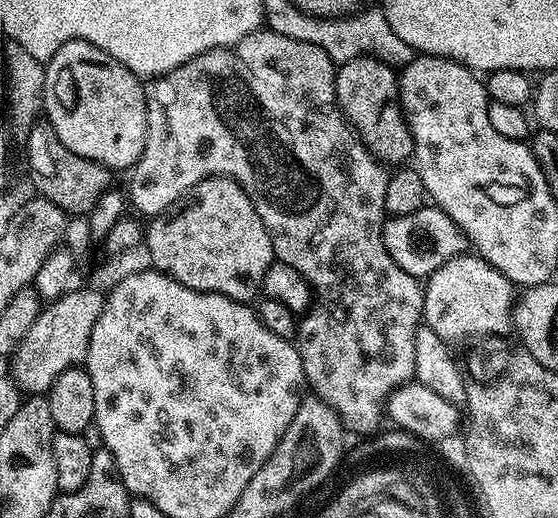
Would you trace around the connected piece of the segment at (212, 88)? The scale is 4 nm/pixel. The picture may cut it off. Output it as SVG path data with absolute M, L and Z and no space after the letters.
M258 30L247 34L238 44L227 48L212 48L203 54L199 54L195 58L191 58L187 62L183 62L183 66L179 66L175 70L171 70L165 76L159 76L148 81L145 89L145 101L149 107L149 117L147 118L147 142L143 146L143 154L137 159L136 164L133 165L129 176L129 188L127 187L127 200L137 212L142 212L145 218L152 218L158 216L160 212L165 212L171 207L178 198L182 196L189 188L193 188L199 182L203 182L212 176L225 176L228 180L234 180L242 190L251 198L251 202L255 206L255 210L259 214L259 218L263 218L263 226L268 230L270 236L273 238L273 254L280 263L289 264L295 270L299 270L299 274L303 274L303 278L309 283L310 288L313 289L315 303L310 307L309 311L300 317L295 343L297 346L297 353L301 356L303 362L303 374L305 375L306 385L311 389L313 387L312 395L323 401L327 406L331 406L337 412L337 416L341 419L342 425L346 429L349 428L353 432L363 432L359 434L373 434L382 427L381 416L383 420L383 405L388 401L389 395L393 393L401 384L408 384L414 379L413 363L415 362L415 334L423 320L423 313L425 310L425 293L423 291L423 284L418 277L407 274L403 271L396 262L391 258L391 254L387 254L387 246L383 246L383 238L381 237L381 226L386 219L387 213L385 211L385 195L387 194L387 182L389 181L391 172L386 165L382 164L376 156L369 153L365 143L361 141L361 137L353 131L349 121L345 119L341 107L337 104L337 91L335 90L335 82L337 81L337 73L335 65L331 58L327 58L327 54L323 54L323 50L319 50L319 46L311 46L307 42L295 42L291 38L283 38L283 34L275 34L268 30Z

